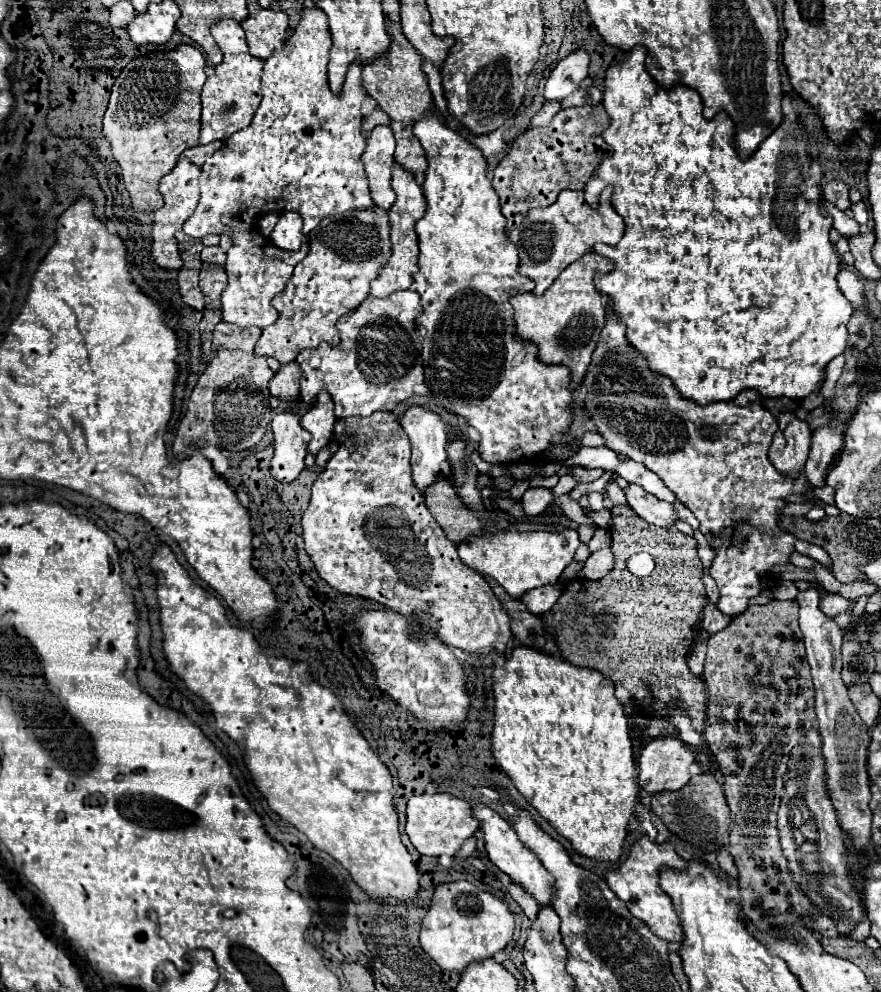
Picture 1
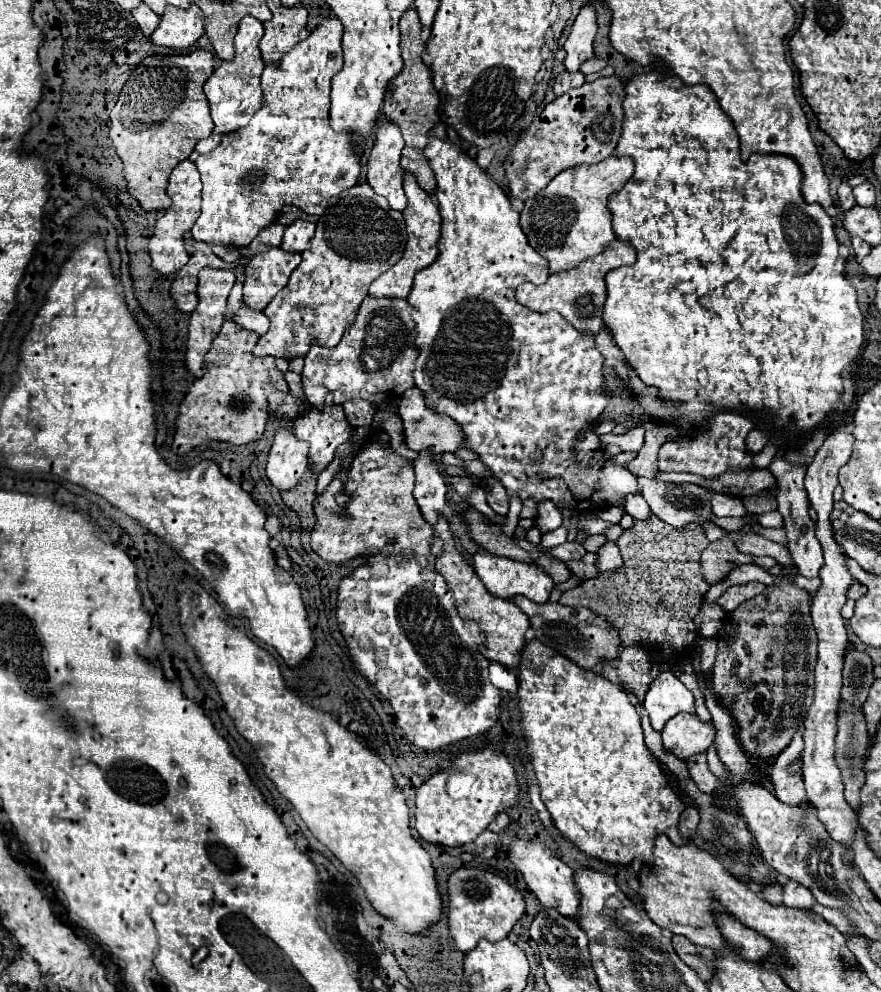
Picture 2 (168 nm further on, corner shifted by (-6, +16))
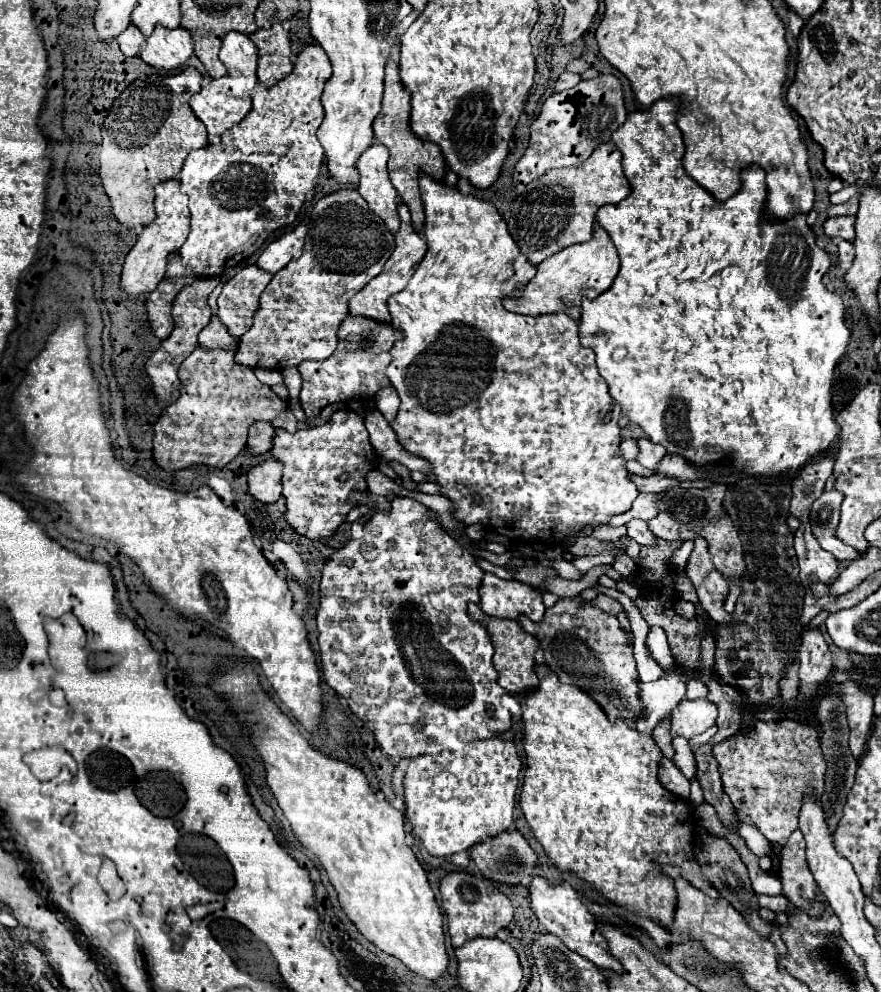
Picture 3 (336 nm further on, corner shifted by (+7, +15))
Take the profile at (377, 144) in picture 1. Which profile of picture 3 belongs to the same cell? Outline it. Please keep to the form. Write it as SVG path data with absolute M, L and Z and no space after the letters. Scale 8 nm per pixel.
M375 143L371 145L357 161L359 169L359 195L367 201L369 209L377 213L387 227L395 233L399 229L399 215L397 215L397 201L399 195L387 177L387 157L389 149L385 145Z

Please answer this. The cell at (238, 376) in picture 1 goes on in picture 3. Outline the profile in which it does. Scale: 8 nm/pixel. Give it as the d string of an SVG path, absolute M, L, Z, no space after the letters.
M197 347L181 363L183 391L155 423L153 457L165 471L189 465L225 467L247 445L247 429L255 421L273 421L285 401L263 385L251 367L235 361L235 351Z

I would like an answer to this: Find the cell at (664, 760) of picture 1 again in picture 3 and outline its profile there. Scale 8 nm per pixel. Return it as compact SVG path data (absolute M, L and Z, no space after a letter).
M683 699L681 705L673 709L671 735L691 739L695 735L705 733L711 725L715 725L715 719L717 719L715 703L707 699L695 699L695 701Z

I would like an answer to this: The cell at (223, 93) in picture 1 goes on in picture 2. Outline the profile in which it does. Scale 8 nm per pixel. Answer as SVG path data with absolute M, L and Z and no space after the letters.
M246 16L246 20L240 22L238 32L234 36L234 48L236 48L234 60L232 62L220 62L220 66L214 70L214 74L204 84L204 94L208 98L212 120L216 124L214 134L230 134L230 132L246 126L264 102L262 100L262 88L260 88L260 76L264 70L264 60L262 60L260 50L258 50L258 42L262 36L264 36L262 24L256 18Z

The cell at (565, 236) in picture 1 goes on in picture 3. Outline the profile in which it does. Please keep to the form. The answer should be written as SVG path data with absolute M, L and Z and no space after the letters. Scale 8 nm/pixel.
M603 143L583 165L547 171L543 177L529 183L513 201L507 221L509 233L531 265L539 265L573 243L589 241L597 209L605 203L623 201L629 195L629 181L623 173L621 159L615 145Z

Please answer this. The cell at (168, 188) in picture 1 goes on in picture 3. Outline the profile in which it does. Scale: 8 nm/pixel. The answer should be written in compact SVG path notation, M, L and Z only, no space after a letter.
M167 179L161 181L155 187L155 211L157 217L153 223L145 225L143 231L137 237L137 243L131 247L123 273L121 273L121 287L129 295L141 295L141 293L151 293L163 279L165 271L169 265L169 255L179 251L185 237L189 235L189 197L181 191L181 181L179 179Z

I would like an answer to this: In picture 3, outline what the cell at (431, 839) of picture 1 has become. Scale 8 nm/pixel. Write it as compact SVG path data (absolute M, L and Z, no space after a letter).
M499 737L465 743L465 747L457 753L449 751L449 771L427 769L425 759L413 759L405 773L405 783L403 783L405 807L413 823L413 835L421 839L421 843L431 855L449 859L453 853L465 851L471 845L509 829L509 825L513 823L511 807L515 809L515 789L519 783L519 771L521 771L521 759L515 751L515 745Z

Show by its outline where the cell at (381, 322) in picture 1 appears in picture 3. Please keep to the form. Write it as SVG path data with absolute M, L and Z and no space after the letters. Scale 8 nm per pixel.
M347 315L345 321L339 327L339 343L331 357L323 361L303 361L297 365L303 387L299 393L301 407L307 417L317 417L323 407L329 403L339 401L373 401L377 391L389 385L389 379L385 377L385 369L391 363L391 347L401 337L401 331L397 331L391 323L375 321L369 317L353 317Z

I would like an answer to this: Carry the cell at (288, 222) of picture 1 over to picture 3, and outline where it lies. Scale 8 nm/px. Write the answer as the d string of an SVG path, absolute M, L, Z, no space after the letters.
M297 225L289 233L283 233L279 239L269 243L265 251L259 255L257 263L267 271L277 271L279 267L285 267L289 261L297 259L303 253L303 241L305 241L307 227Z

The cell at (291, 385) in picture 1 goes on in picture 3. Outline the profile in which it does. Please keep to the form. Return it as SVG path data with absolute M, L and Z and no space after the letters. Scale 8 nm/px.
M257 421L249 427L247 447L253 455L263 455L271 449L271 441L275 437L275 427L267 421Z

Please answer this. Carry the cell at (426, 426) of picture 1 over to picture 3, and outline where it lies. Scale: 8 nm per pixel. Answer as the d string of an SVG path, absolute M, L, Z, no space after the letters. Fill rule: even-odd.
M395 497L391 501L389 513L377 513L377 517L371 517L365 523L365 535L361 539L351 539L343 549L331 555L331 559L323 567L321 583L319 583L321 599L319 599L319 611L317 611L317 629L319 629L319 651L321 651L325 681L341 697L347 699L349 707L359 717L367 721L367 727L375 733L377 745L393 759L409 758L410 765L413 759L425 759L429 766L427 769L449 771L449 751L459 751L465 747L465 743L497 737L499 733L507 731L511 727L511 713L499 703L499 695L503 695L503 689L497 685L497 671L491 663L493 645L489 641L489 635L481 623L467 617L467 603L469 601L477 603L477 585L481 585L483 571L475 565L473 555L467 549L463 549L459 541L449 537L427 513L429 513L429 507L425 507L419 501L411 497ZM423 715L427 723L423 723ZM443 715L449 715L449 723L441 721ZM425 753L429 755L423 757ZM435 753L439 754L435 755ZM417 755L421 756L417 757Z

